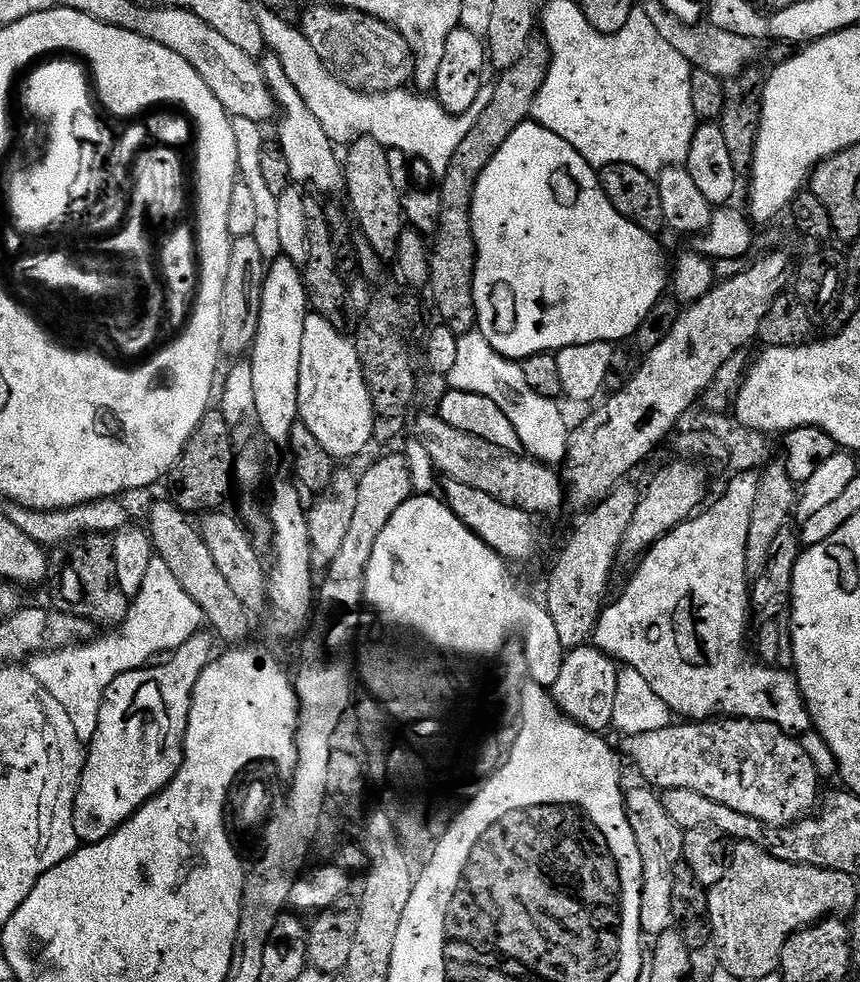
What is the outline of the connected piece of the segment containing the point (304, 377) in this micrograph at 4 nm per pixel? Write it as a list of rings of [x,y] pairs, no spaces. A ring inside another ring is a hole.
[[[309,314],[302,326],[302,366],[298,366],[298,410],[302,423],[326,446],[333,461],[356,456],[376,435],[376,411],[355,343],[326,318]]]

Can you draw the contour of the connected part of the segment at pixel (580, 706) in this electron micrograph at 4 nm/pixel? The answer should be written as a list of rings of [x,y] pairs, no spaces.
[[[595,646],[571,649],[564,657],[562,674],[551,688],[552,697],[558,701],[567,715],[583,728],[592,732],[603,733],[612,728],[614,718],[614,698],[618,695],[618,680],[621,669],[617,661]]]

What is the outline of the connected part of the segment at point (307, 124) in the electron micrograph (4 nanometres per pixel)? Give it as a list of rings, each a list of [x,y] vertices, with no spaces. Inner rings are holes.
[[[275,54],[265,55],[259,61],[259,66],[264,71],[265,78],[268,79],[268,85],[272,87],[272,94],[276,98],[276,103],[283,115],[279,117],[280,137],[278,143],[280,149],[286,154],[286,162],[290,162],[290,170],[293,177],[298,178],[301,185],[312,183],[320,192],[340,192],[343,193],[346,188],[344,179],[345,165],[336,157],[336,152],[332,149],[332,140],[328,137],[328,128],[302,102],[302,94],[294,90],[290,78],[286,78],[286,70],[282,70],[282,62]]]

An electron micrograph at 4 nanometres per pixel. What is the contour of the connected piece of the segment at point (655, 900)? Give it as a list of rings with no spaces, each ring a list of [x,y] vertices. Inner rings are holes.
[[[629,787],[626,792],[628,821],[636,835],[638,848],[642,854],[644,867],[644,889],[642,890],[642,922],[640,931],[645,937],[659,938],[673,927],[672,895],[674,894],[674,874],[676,867],[684,859],[685,829],[670,818],[663,799],[651,787]]]

